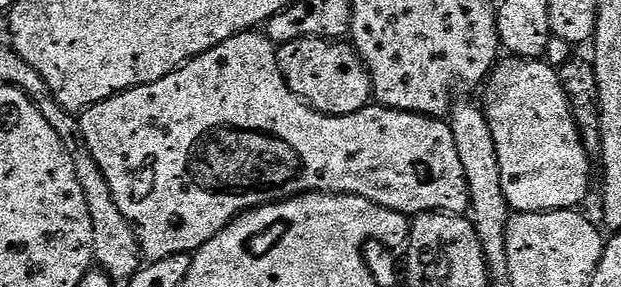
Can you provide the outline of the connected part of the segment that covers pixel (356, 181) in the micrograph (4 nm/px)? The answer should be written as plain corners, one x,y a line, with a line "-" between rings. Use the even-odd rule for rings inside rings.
256,30
245,31
242,35
236,35
215,45
207,53
189,60
159,81
151,81
147,85
139,85
129,91
112,95
107,101
80,112
79,120
83,137
87,141
87,149
91,151
96,164
102,170
119,212
123,213
123,217
135,228
141,254
149,261
197,251
203,245
207,245
207,241
211,241
211,237
218,235
228,223
232,223
241,212
251,211
254,207
262,207
268,203
281,203
285,199
294,199
296,195
310,193
358,195
363,197
366,203
386,207
389,211
398,211
401,215
410,217
426,215
429,211
445,211
449,215
465,215
469,211
467,177
464,176
462,162
459,161
452,130
444,118
396,111
380,105
370,105
359,113
350,115
324,115
323,112
309,106
289,88
279,69
277,47

